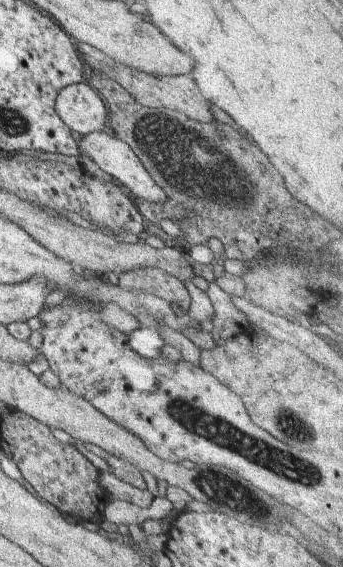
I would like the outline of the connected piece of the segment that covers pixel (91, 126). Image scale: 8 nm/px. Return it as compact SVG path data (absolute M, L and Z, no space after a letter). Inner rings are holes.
M79 82L60 89L55 109L62 122L79 135L103 132L107 109L90 84Z

